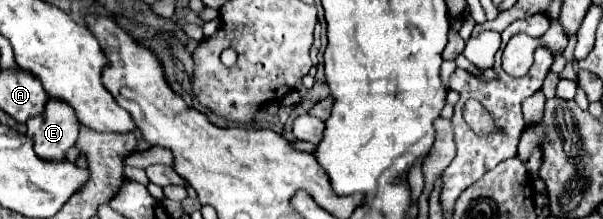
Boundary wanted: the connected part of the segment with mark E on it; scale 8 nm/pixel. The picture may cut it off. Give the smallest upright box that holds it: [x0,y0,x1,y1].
[27,98,79,162]

